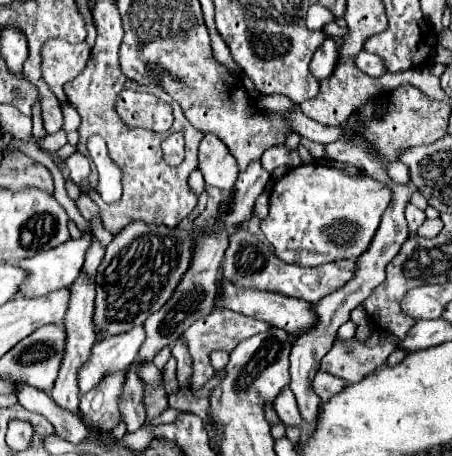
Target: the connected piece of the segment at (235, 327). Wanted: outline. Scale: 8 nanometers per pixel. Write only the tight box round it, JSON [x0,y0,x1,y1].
[183,306,271,392]

